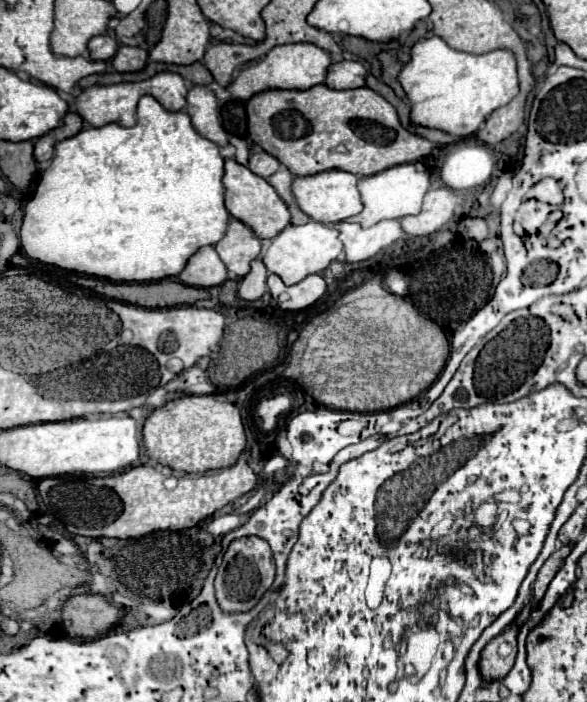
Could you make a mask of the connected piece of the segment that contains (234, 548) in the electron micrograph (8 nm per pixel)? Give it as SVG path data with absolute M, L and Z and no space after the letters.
M259 536L237 538L229 544L223 562L219 566L219 572L215 576L217 602L225 612L247 612L269 590L273 578L275 578L275 560L269 544Z

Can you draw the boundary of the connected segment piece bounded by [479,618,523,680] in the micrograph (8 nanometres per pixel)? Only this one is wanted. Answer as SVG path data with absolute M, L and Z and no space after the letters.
M517 618L509 628L505 628L485 646L479 668L487 680L503 678L511 670L517 656L517 634L521 630L521 624L523 618Z

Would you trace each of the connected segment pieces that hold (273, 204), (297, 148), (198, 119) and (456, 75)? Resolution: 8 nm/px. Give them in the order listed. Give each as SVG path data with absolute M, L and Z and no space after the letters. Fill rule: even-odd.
M225 160L223 184L225 184L225 206L229 214L247 224L257 238L275 238L291 222L291 214L285 202L277 196L275 188L265 178L253 174L247 166L237 164L235 160Z
M325 84L309 90L263 90L249 102L249 138L285 164L295 176L311 176L331 168L357 176L377 174L387 166L425 158L433 142L405 130L395 108L371 88L331 90ZM343 144L347 152L335 152Z
M193 86L187 94L187 106L185 112L191 116L191 122L195 126L195 130L215 142L217 146L227 146L229 138L227 132L219 122L219 98L217 94L209 88L209 86Z
M439 36L423 38L411 48L411 60L399 72L399 82L411 102L411 120L465 138L477 132L495 108L509 104L519 94L515 56L511 50L467 54L455 50Z

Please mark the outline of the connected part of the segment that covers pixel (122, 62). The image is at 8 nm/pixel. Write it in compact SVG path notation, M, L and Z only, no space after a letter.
M119 46L113 56L113 68L117 72L137 72L147 62L147 52L135 46Z

